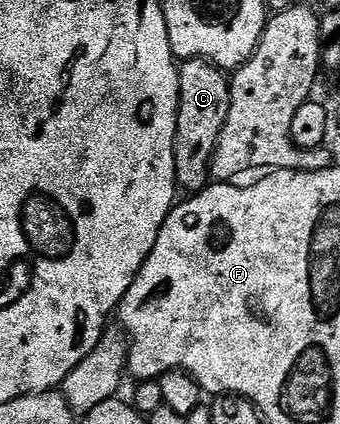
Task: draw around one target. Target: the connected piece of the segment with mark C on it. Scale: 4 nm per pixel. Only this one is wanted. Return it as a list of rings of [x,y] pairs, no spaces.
[[[184,60],[179,64],[179,113],[175,135],[175,178],[180,189],[194,194],[206,188],[211,175],[211,159],[221,130],[229,118],[231,86],[224,69],[208,60]]]

